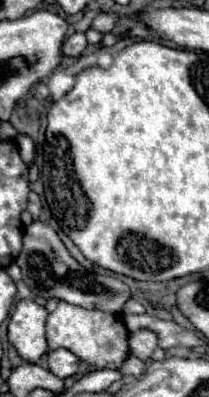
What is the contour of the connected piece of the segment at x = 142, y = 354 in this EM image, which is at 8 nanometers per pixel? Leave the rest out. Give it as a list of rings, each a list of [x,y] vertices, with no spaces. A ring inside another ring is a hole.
[[[142,328],[130,334],[130,352],[140,360],[150,360],[156,348],[158,348],[158,336],[152,330]]]

